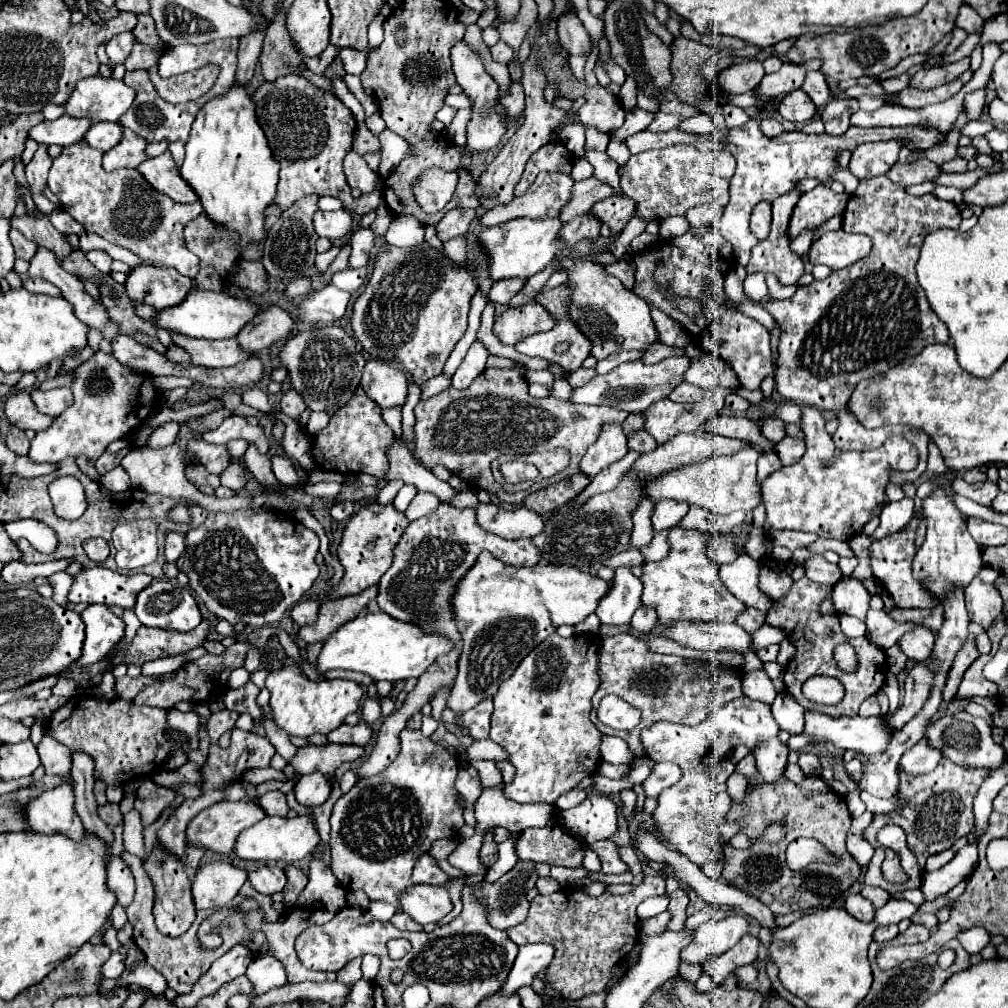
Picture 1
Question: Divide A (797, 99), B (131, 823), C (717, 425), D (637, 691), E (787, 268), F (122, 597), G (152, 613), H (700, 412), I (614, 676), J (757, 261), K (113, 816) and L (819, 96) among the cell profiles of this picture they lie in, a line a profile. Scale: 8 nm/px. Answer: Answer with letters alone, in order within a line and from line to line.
A
B
C
D I
E J
F
G
H
K
L

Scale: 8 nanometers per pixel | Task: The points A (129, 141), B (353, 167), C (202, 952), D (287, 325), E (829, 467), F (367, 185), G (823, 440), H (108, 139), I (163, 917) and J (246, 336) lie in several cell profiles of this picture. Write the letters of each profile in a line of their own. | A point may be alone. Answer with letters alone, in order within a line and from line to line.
A
B F
C
D J
E G
H
I

